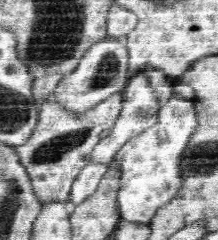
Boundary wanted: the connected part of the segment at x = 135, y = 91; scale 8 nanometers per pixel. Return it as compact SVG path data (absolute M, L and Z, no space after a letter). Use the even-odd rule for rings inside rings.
M141 72L133 74L123 92L120 115L118 115L118 119L116 119L114 125L111 127L110 134L96 144L96 147L91 153L91 159L93 161L111 163L114 155L116 155L116 151L122 147L123 143L126 143L127 139L138 135L140 131L148 130L149 127L152 127L158 121L163 107L164 101L158 98L158 94L156 94L156 90L150 84L150 80Z

